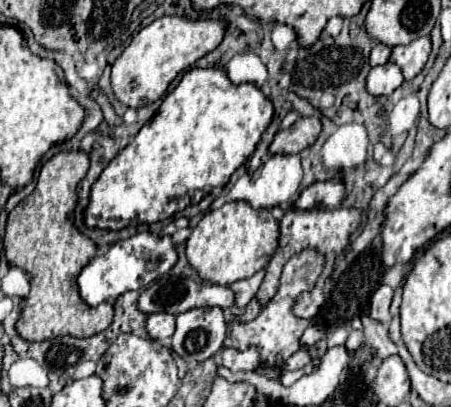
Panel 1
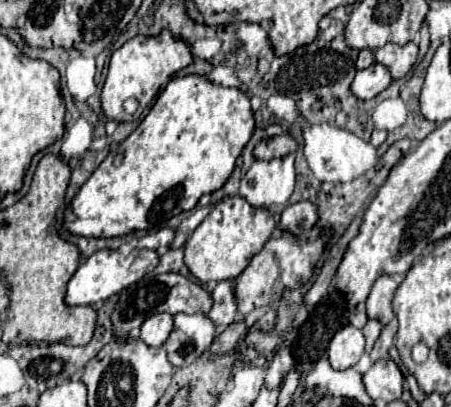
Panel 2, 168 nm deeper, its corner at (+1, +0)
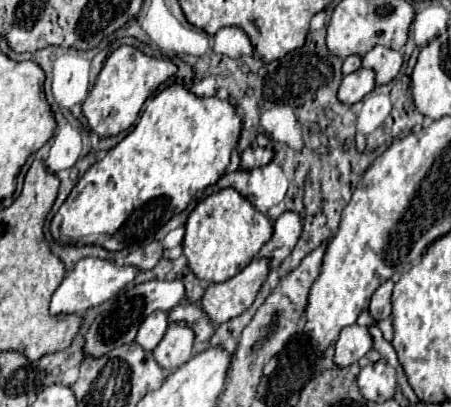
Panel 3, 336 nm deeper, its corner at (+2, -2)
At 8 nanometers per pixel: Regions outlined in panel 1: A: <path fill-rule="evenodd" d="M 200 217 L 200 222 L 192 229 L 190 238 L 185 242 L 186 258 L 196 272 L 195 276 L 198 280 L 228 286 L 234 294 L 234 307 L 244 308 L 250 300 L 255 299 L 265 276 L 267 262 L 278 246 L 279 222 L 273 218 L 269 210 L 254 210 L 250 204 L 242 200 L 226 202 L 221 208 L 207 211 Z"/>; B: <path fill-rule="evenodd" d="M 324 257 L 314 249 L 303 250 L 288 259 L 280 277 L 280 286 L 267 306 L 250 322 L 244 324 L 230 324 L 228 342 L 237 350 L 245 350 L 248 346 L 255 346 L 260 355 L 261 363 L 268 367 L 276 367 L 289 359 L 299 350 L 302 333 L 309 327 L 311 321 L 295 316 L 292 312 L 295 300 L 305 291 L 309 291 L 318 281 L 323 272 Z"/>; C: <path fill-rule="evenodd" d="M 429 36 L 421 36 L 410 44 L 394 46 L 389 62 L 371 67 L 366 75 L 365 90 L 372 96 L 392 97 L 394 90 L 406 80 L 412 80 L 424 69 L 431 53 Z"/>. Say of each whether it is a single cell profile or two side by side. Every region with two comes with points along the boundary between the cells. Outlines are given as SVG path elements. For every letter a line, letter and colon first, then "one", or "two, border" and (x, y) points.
A: two, border (264, 269), (259, 269), (249, 277), (237, 279), (228, 286)
B: one
C: two, border (389, 61), (393, 61), (398, 66), (404, 80)

